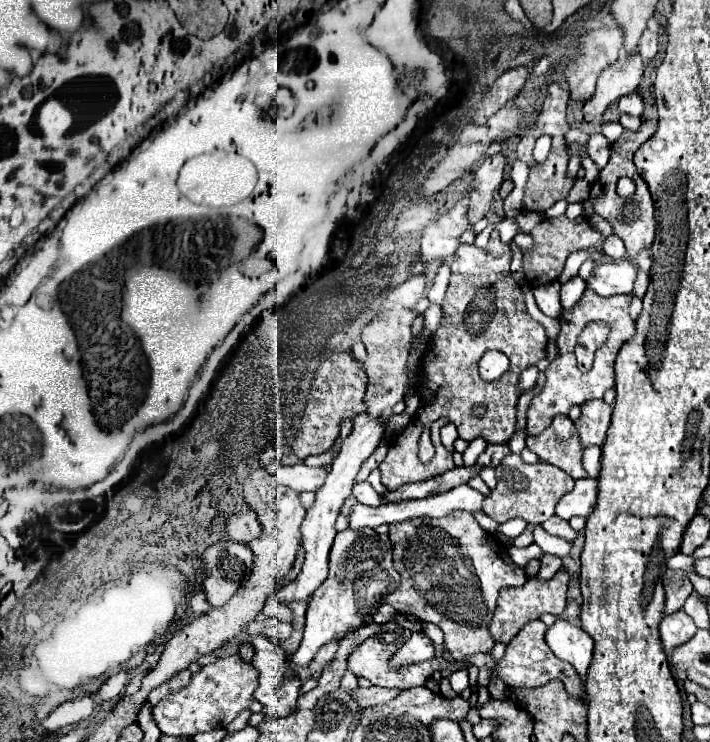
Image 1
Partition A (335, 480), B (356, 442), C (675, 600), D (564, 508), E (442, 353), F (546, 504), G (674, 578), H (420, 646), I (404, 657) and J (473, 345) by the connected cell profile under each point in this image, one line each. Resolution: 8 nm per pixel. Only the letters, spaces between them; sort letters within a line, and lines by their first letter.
A B
C G
D
E J
F
H I

